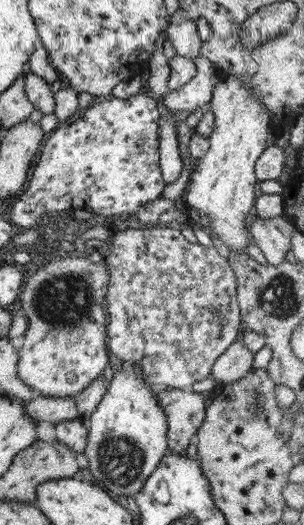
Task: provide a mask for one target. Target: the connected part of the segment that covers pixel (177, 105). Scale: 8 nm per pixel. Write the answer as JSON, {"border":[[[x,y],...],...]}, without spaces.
{"border":[[[199,53],[192,59],[196,65],[195,75],[179,89],[170,90],[162,97],[167,111],[194,111],[210,101],[213,86],[216,85],[217,66]]]}

